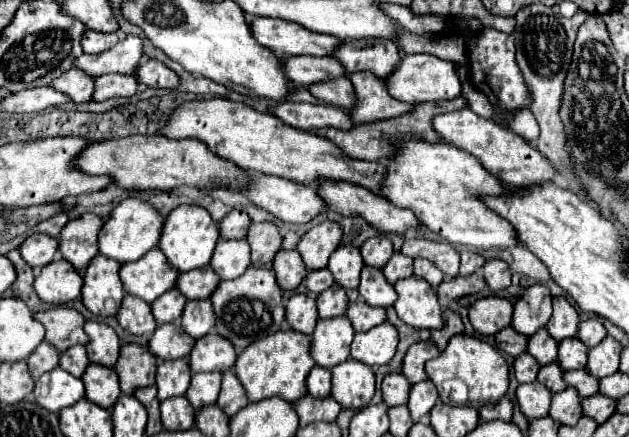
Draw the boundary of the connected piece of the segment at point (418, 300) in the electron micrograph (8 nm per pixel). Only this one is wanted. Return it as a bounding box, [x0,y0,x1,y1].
[393,276,443,328]

